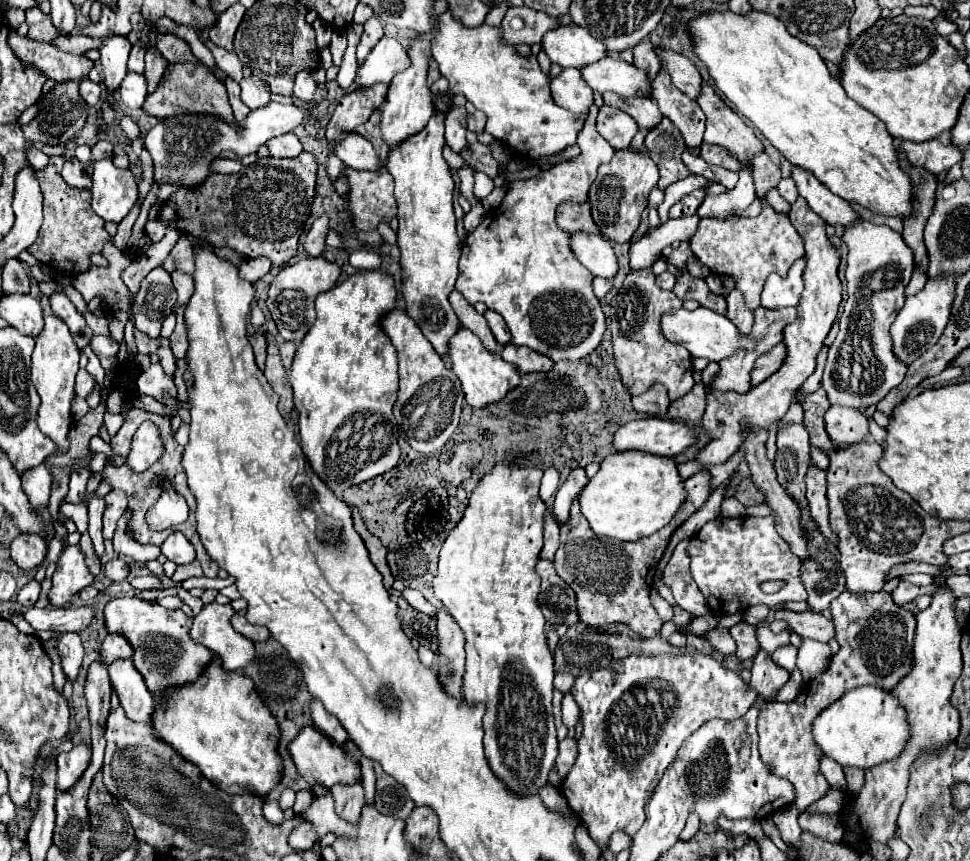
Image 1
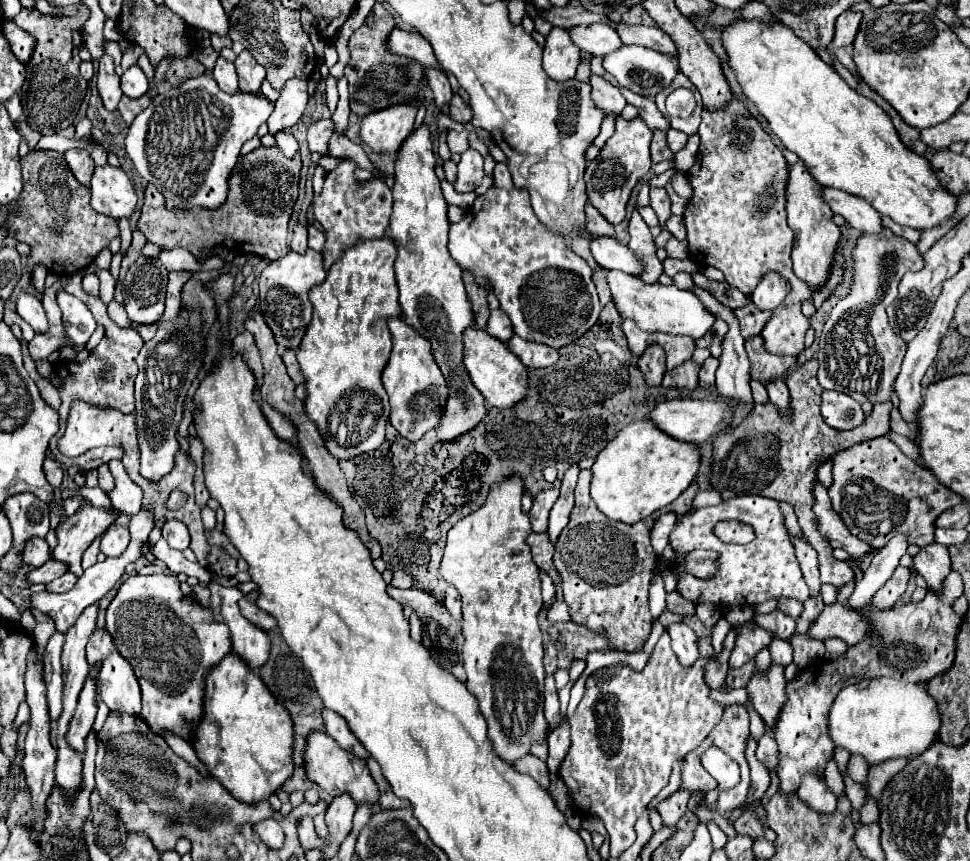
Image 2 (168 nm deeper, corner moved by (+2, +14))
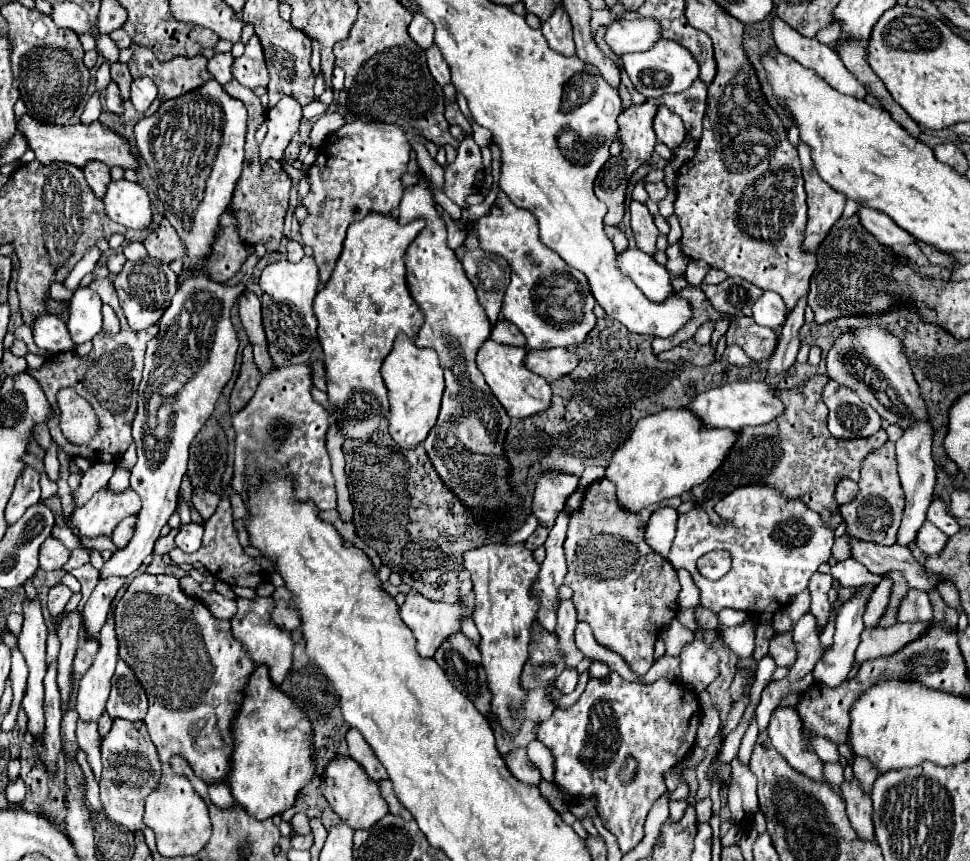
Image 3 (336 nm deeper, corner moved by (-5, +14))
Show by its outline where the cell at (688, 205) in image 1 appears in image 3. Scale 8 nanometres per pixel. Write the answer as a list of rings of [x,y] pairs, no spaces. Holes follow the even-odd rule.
[[[645,182],[645,190],[647,190],[647,194],[649,194],[649,198],[651,198],[653,202],[659,202],[659,200],[667,194],[667,186],[665,186],[663,182],[657,182],[657,184]]]

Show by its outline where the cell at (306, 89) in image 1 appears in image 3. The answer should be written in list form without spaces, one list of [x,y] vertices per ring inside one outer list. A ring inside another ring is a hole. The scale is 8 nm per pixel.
[[[281,98],[277,106],[273,106],[265,122],[269,126],[265,140],[259,144],[259,162],[265,164],[267,160],[281,160],[287,144],[291,142],[291,136],[297,132],[301,122],[301,106],[295,98]]]

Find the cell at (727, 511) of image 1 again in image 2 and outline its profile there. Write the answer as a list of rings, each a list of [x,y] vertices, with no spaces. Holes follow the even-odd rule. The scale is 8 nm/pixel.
[[[704,490],[704,492],[700,492],[700,496],[696,496],[696,500],[694,500],[694,508],[702,508],[702,506],[716,506],[716,504],[720,504],[720,502],[724,502],[724,498],[722,498],[722,494],[718,492],[718,490]]]

